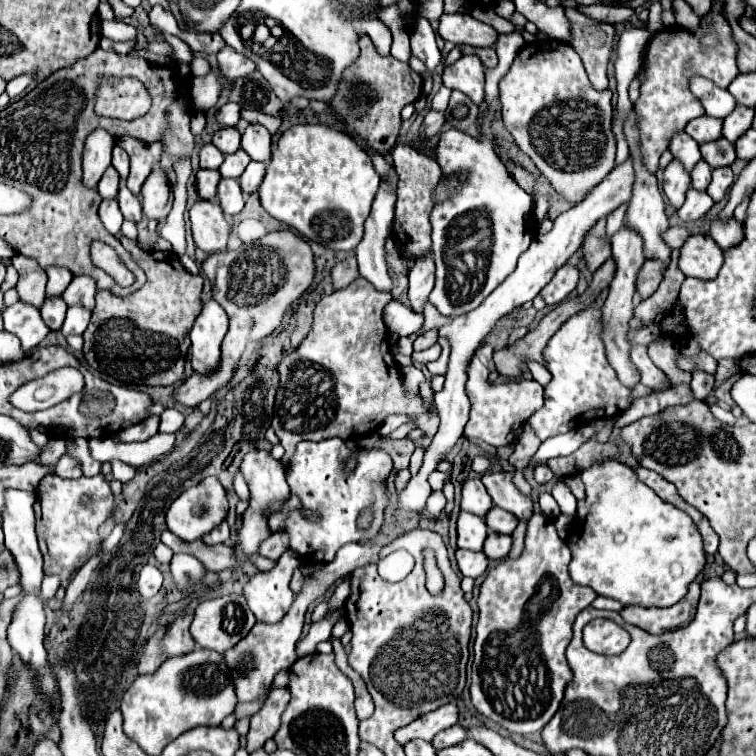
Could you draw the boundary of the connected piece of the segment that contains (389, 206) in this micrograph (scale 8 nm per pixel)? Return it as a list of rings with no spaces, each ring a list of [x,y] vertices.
[[[382,180],[372,204],[372,212],[366,220],[364,238],[356,248],[360,276],[370,280],[376,286],[376,290],[382,290],[382,292],[390,292],[394,286],[388,274],[388,268],[384,264],[384,240],[390,234],[394,202],[396,202],[394,184],[388,180]]]

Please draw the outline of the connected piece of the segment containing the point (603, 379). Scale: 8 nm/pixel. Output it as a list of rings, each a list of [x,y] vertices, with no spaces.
[[[584,308],[570,316],[548,342],[544,358],[546,368],[552,374],[552,382],[544,388],[544,406],[528,418],[530,428],[540,440],[548,440],[568,430],[578,430],[582,424],[596,418],[614,418],[616,412],[620,414],[630,406],[632,388],[624,386],[616,378],[616,372],[606,358],[602,328],[602,310]]]

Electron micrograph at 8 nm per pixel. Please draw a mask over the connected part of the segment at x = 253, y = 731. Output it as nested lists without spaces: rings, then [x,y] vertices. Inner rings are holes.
[[[272,688],[264,706],[250,718],[250,732],[248,732],[248,752],[258,750],[264,746],[268,738],[276,734],[280,728],[280,718],[290,702],[292,694],[286,688]]]

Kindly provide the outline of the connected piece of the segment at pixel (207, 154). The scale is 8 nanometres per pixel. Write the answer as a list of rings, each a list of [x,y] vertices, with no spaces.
[[[204,144],[200,150],[200,168],[218,168],[224,160],[224,154],[214,144]]]

